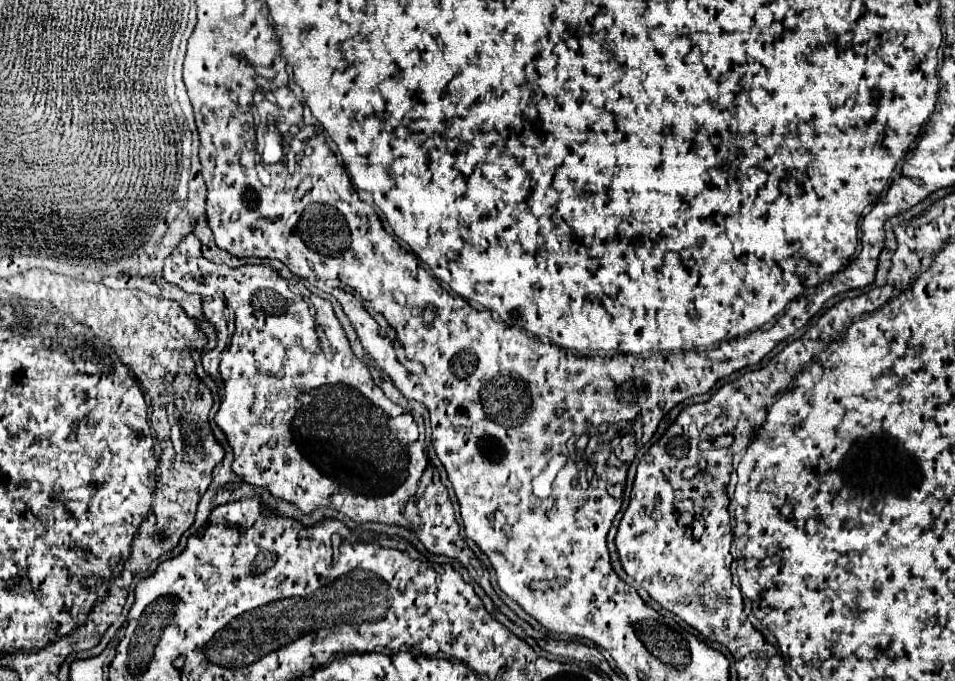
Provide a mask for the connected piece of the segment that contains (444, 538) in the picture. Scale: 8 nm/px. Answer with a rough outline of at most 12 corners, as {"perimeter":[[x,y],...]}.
{"perimeter":[[437,470],[416,507],[418,526],[432,554],[460,560],[476,554],[460,538],[452,502]]}

